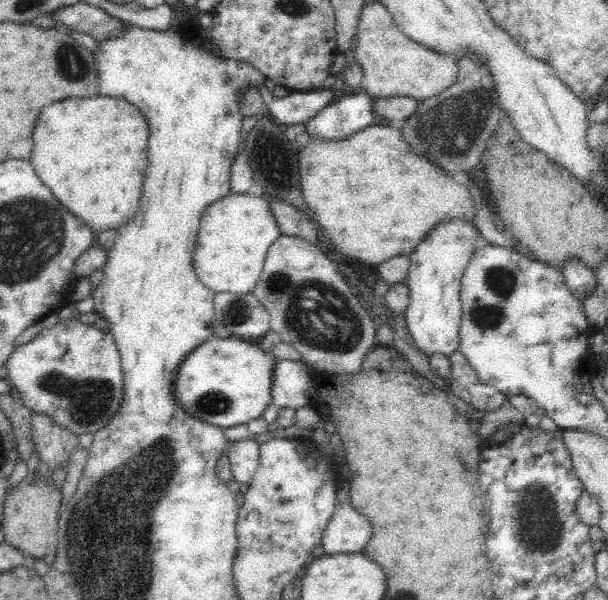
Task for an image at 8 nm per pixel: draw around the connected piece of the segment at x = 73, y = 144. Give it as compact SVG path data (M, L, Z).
M87 97L65 99L41 109L33 127L31 163L43 185L96 233L116 230L138 211L145 165L147 165L147 123L131 103L117 97Z

